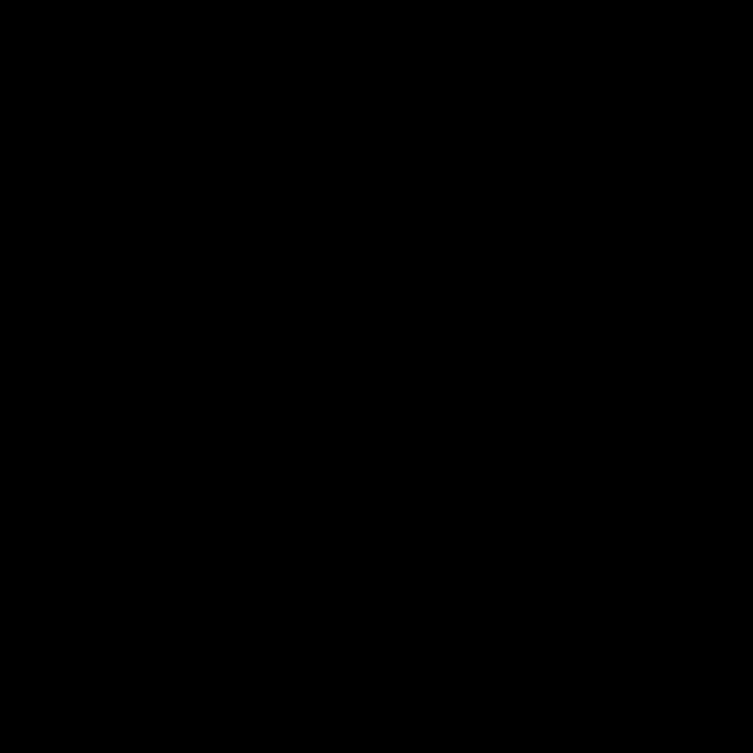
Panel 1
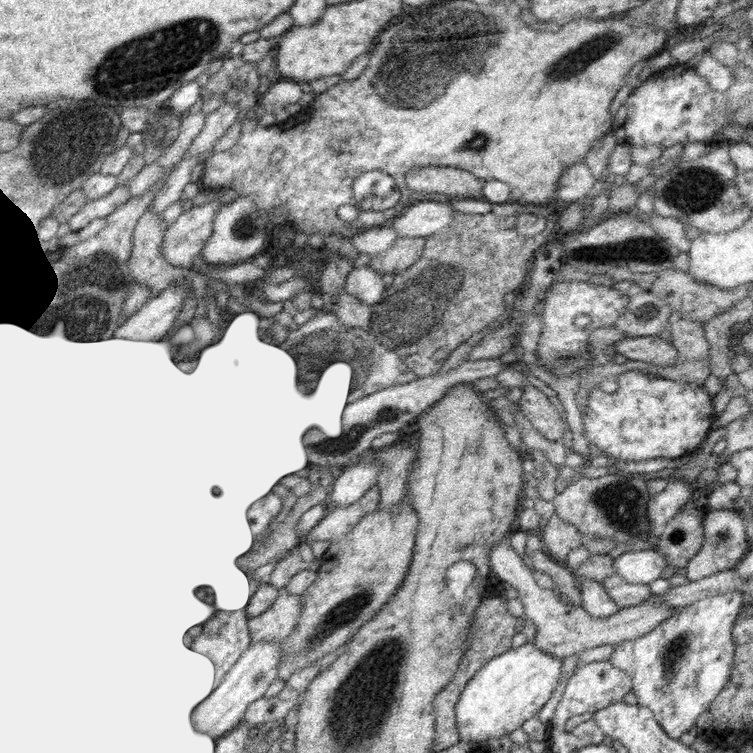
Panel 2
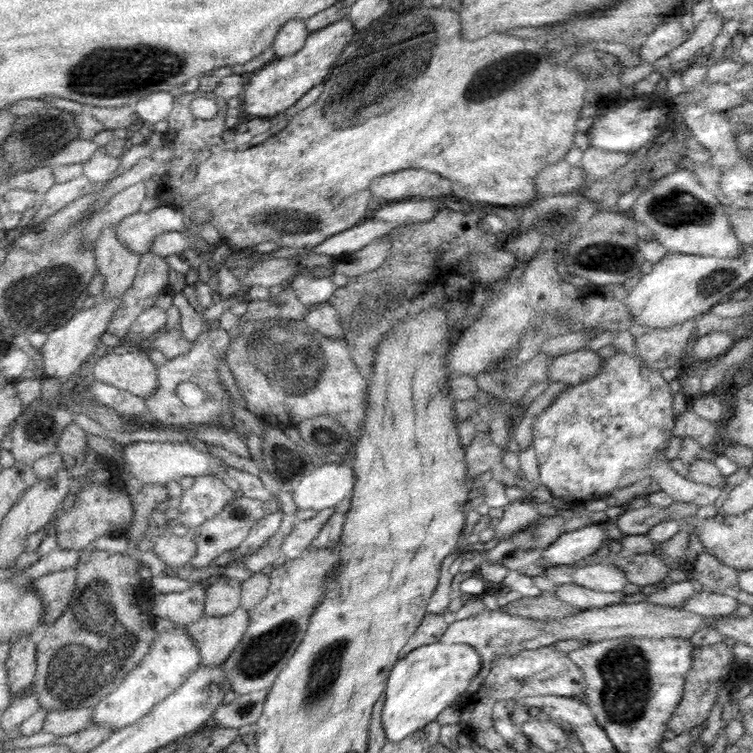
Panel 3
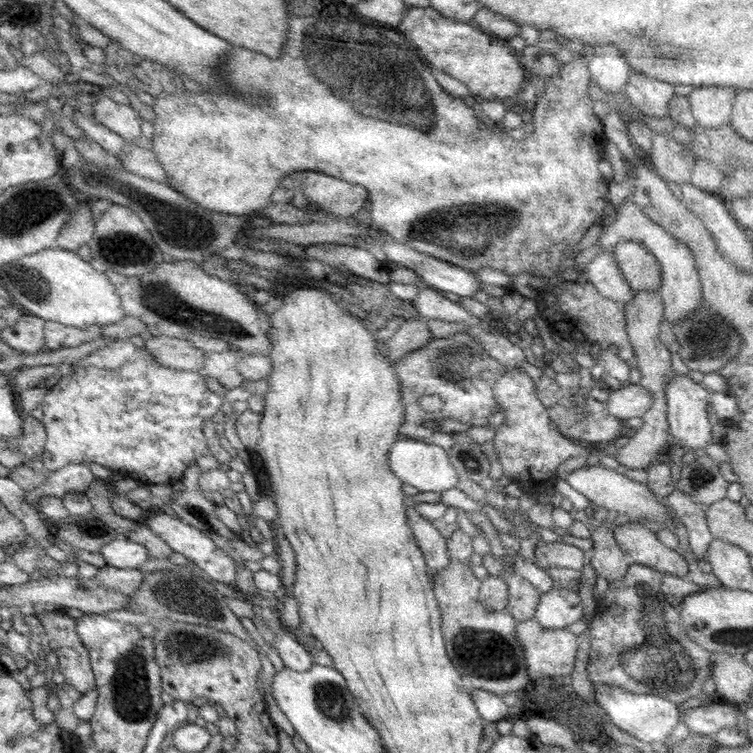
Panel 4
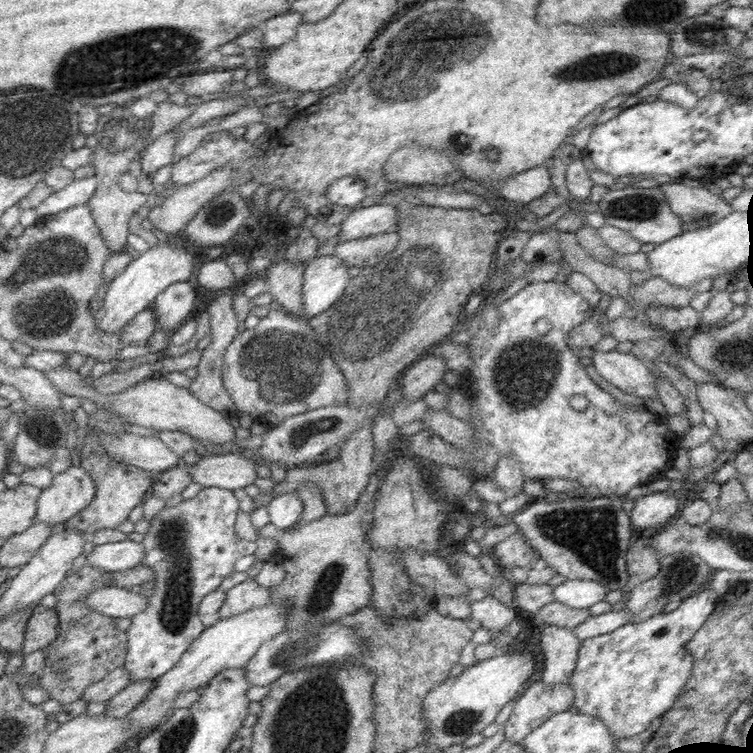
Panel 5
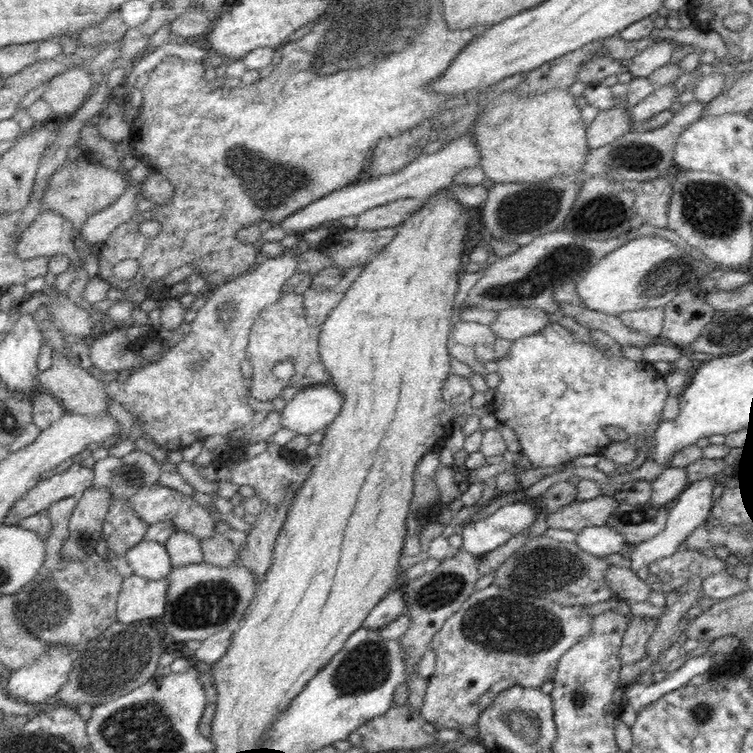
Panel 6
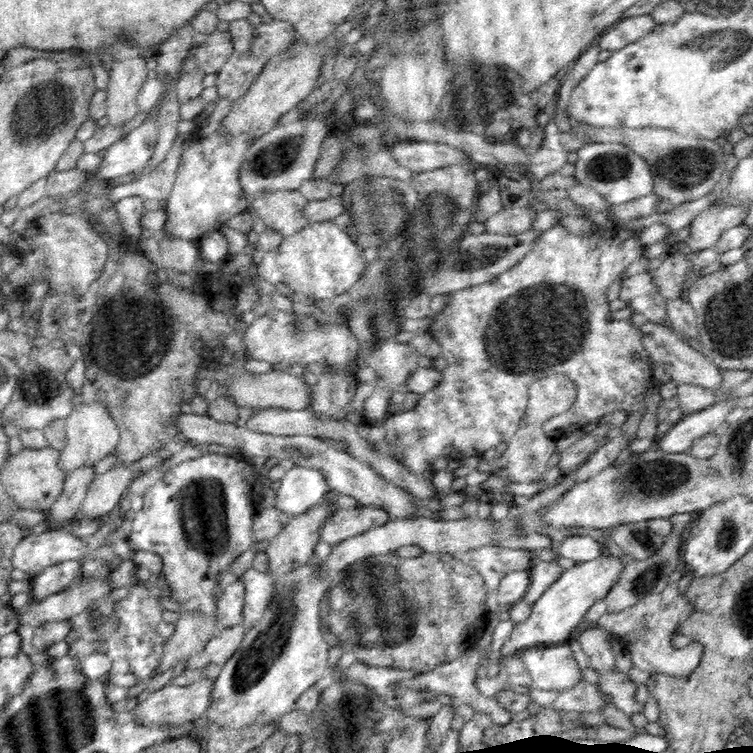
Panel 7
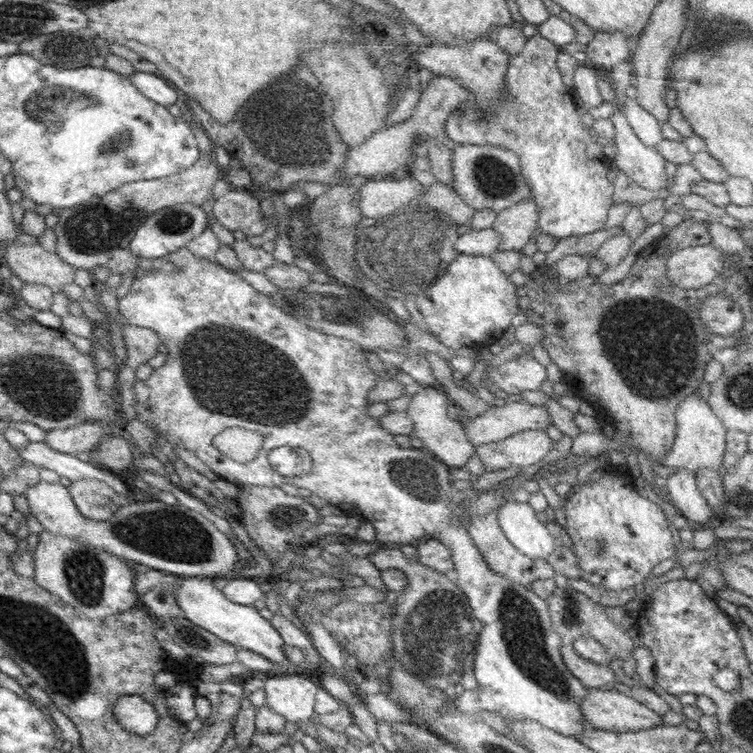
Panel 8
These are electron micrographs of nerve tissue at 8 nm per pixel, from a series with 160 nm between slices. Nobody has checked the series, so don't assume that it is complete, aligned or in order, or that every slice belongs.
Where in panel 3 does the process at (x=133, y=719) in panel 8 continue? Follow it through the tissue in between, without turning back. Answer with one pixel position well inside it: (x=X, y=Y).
(x=635, y=680)

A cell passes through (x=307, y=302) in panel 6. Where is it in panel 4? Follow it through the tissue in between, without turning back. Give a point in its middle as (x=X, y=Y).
(x=412, y=336)

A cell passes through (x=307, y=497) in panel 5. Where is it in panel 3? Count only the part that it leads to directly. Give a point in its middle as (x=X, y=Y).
(x=305, y=532)

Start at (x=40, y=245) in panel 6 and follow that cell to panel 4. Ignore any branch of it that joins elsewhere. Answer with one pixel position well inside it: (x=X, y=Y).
(x=680, y=289)

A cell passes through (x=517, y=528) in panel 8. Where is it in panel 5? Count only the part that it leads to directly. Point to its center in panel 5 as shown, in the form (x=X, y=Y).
(x=284, y=510)

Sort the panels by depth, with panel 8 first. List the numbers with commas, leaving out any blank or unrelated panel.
8, 7, 5, 2, 3, 4, 6

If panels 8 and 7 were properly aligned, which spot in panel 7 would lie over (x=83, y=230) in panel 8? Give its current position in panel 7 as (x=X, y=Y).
(x=690, y=169)

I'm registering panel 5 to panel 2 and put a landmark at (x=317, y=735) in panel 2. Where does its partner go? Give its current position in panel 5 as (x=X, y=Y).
(x=269, y=730)

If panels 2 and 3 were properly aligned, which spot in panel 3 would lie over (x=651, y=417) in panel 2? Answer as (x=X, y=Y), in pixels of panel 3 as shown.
(x=594, y=447)

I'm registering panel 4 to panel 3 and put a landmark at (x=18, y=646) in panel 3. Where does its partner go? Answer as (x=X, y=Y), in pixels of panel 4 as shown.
(x=731, y=644)

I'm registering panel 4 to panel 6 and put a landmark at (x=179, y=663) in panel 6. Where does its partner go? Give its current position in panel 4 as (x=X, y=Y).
(x=510, y=718)

